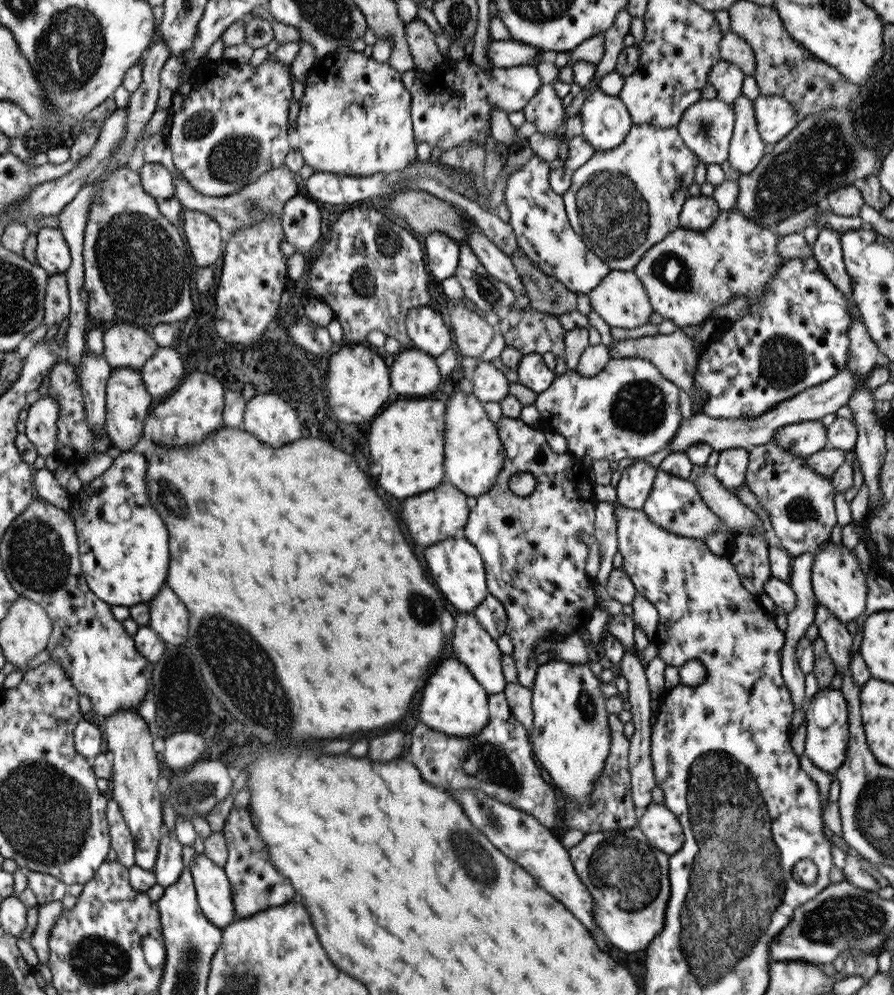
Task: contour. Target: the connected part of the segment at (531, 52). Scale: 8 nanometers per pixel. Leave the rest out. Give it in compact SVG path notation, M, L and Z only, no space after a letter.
M511 38L491 41L486 46L485 51L488 62L497 68L525 65L533 69L532 60L542 54L543 50L534 48L534 46L527 46Z

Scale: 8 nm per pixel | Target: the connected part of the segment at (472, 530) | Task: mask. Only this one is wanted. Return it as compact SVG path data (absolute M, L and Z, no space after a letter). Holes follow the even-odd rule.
M503 415L494 422L494 425L496 426L496 431L502 444L502 452L504 453L502 456L502 467L496 474L494 483L489 487L488 492L476 496L476 504L473 506L473 509L469 511L460 535L465 537L480 554L485 571L485 585L487 586L487 592L502 605L502 608L506 613L506 629L504 630L504 634L507 634L507 636L511 638L513 644L513 653L510 657L514 661L516 668L516 682L530 690L533 686L534 676L538 667L537 664L535 664L535 655L533 646L531 646L533 642L537 642L537 640L547 641L547 639L551 637L555 637L556 641L559 639L563 640L569 633L584 630L592 614L597 613L598 606L594 596L593 579L588 576L584 569L588 555L588 544L575 538L575 534L579 531L586 532L586 534L592 534L594 531L594 503L597 500L592 491L594 484L591 484L587 477L590 469L582 463L581 458L576 457L568 450L563 454L557 454L551 451L551 449L549 449L551 445L547 444L545 437L543 436L544 431L542 426L530 427L523 423L519 417L509 418ZM517 472L526 472L535 478L535 488L529 496L515 496L515 494L511 494L511 490L507 488L509 476L511 476L511 474L517 474Z

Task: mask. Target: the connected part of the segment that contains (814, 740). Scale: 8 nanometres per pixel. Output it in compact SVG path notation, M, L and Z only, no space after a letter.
M831 686L822 689L817 688L816 693L813 694L811 699L808 699L808 701L805 703L804 710L806 734L803 754L809 758L811 764L813 764L815 768L819 768L819 770L830 774L834 778L834 772L841 766L841 763L845 758L845 749L847 746L847 741L849 740L845 699L842 697L839 689L834 689Z

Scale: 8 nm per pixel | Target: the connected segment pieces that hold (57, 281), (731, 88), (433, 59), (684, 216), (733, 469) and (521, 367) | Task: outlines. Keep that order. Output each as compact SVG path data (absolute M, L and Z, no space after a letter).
M64 273L48 275L43 297L44 315L42 322L49 327L58 324L68 316L68 290Z
M720 60L707 71L707 82L715 89L716 99L732 107L740 95L743 75L734 64Z
M417 16L405 26L406 43L415 69L431 70L441 64L443 56L438 51L434 33Z
M689 196L678 214L680 227L690 231L705 230L717 218L720 208L711 197Z
M741 447L719 451L716 465L711 469L714 477L728 491L744 482L748 451Z
M524 354L519 359L516 368L518 382L531 390L536 396L549 388L548 386L555 376L554 372L543 363L540 354Z

